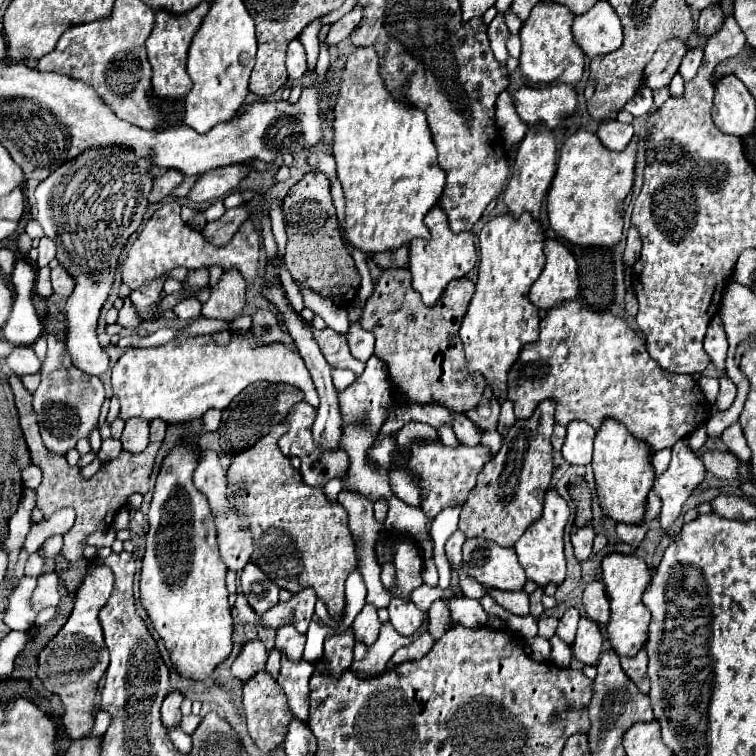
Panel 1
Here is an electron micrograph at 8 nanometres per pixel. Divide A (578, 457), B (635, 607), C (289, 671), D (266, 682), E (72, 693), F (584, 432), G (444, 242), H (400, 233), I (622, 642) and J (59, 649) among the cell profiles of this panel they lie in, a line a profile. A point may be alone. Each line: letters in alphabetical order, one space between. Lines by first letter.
A F
B I
C
D
E J
G
H

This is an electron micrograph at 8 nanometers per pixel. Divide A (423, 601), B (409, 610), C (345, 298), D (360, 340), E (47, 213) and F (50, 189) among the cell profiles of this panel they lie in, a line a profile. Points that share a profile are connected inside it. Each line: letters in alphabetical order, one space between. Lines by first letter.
A
B
C
D
E F

